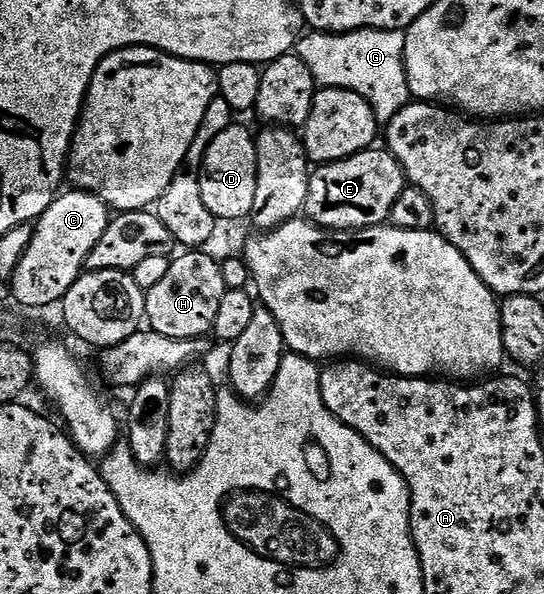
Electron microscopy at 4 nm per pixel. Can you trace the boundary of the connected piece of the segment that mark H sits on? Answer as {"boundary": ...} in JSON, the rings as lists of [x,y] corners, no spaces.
{"boundary":[[[188,249],[177,254],[171,260],[166,277],[144,296],[147,326],[167,339],[203,340],[204,334],[207,336],[211,332],[226,288],[220,263],[204,254],[208,253],[200,249]]]}

